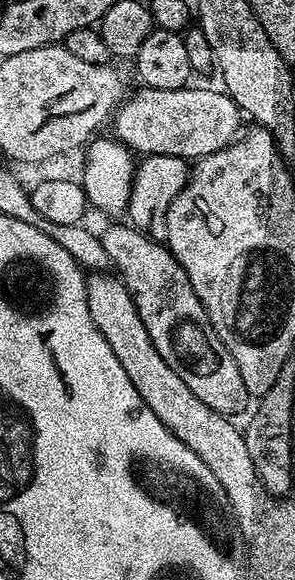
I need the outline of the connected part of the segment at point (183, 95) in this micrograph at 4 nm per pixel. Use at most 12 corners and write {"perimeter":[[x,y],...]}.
{"perimeter":[[140,86],[112,116],[132,152],[188,161],[245,116],[226,91]]}

